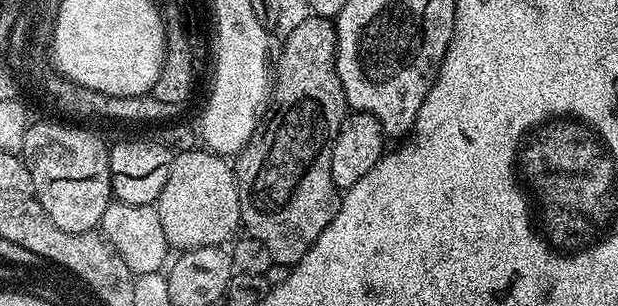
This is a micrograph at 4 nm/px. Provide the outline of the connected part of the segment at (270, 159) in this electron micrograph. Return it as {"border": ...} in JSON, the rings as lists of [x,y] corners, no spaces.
{"border":[[[309,17],[302,25],[290,29],[288,35],[282,47],[282,56],[276,59],[276,92],[272,114],[257,138],[237,156],[236,174],[245,234],[268,245],[276,263],[293,265],[301,261],[308,249],[312,249],[316,237],[324,233],[338,212],[340,191],[332,181],[332,153],[348,108],[336,69],[334,53],[338,45],[338,32],[335,24],[326,17]]]}

